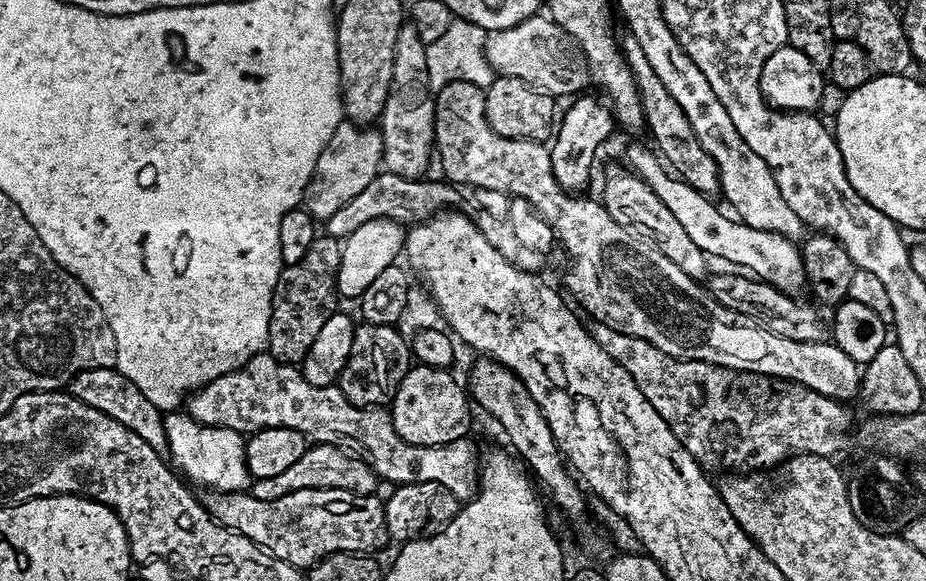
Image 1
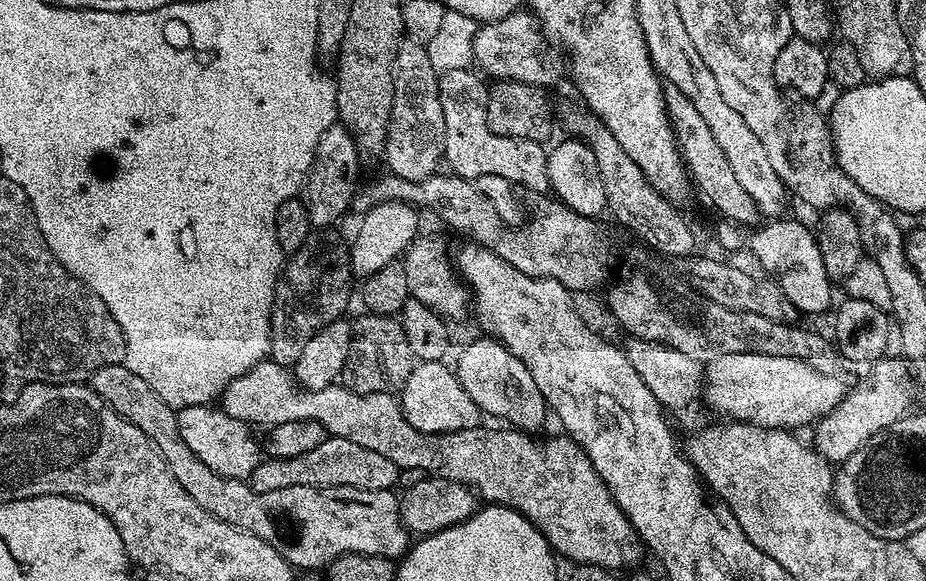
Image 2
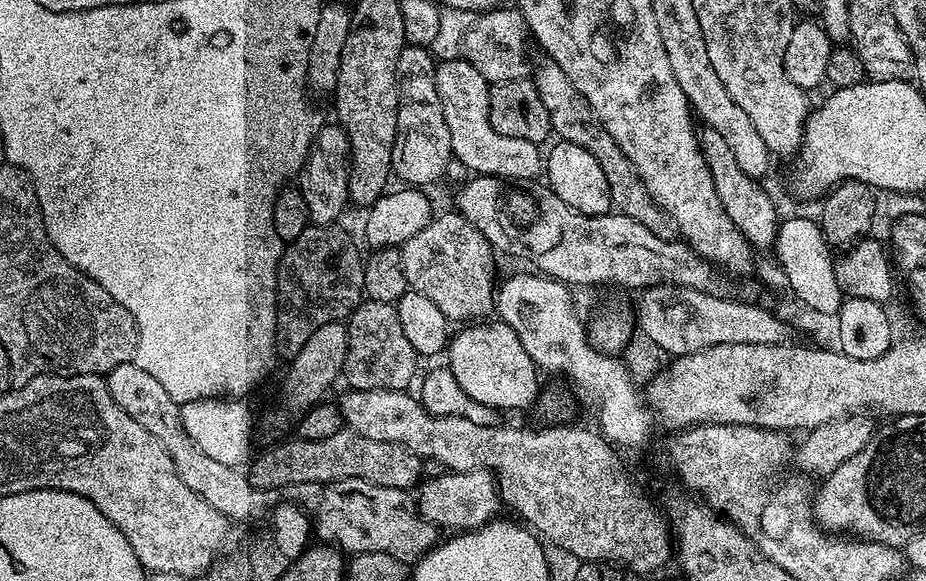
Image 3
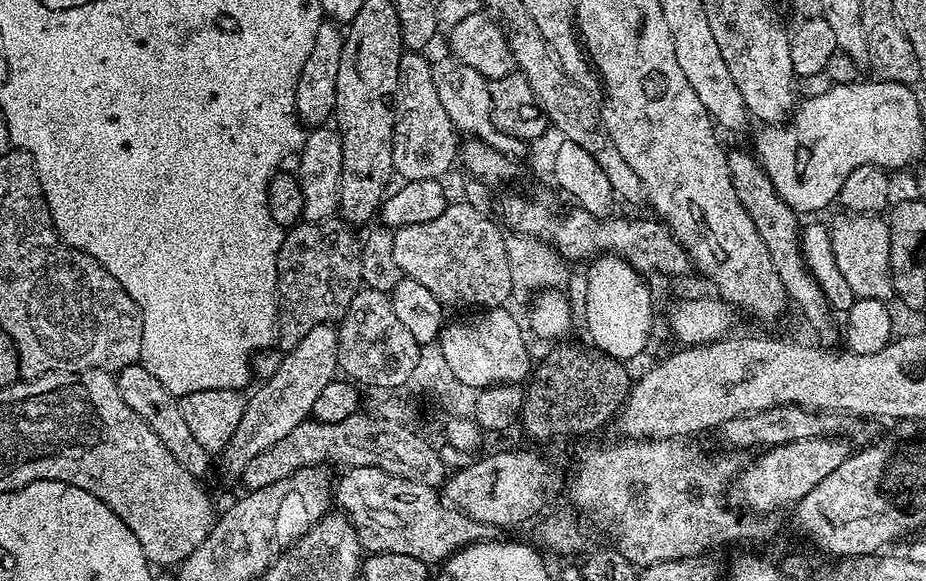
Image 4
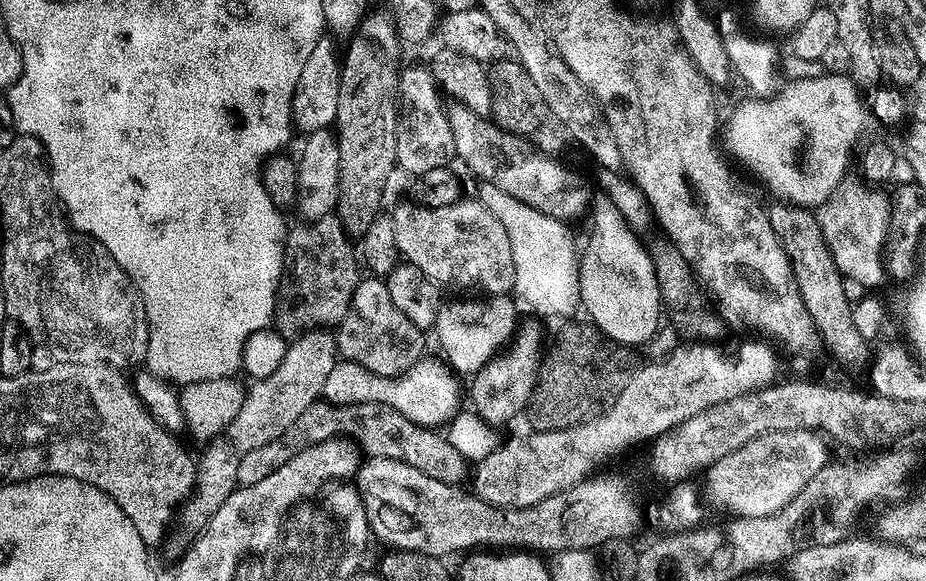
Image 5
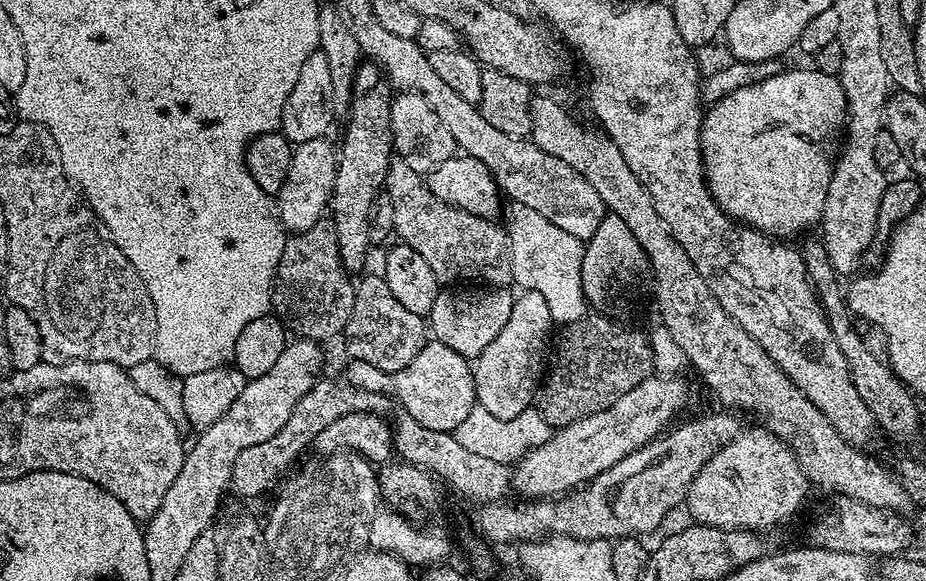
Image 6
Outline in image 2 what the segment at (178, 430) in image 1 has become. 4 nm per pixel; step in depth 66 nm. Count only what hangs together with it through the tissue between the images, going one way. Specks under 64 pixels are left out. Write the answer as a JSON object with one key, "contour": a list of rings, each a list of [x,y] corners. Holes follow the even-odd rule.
{"contour":[[[216,406],[182,408],[177,411],[176,417],[182,442],[186,442],[186,446],[190,446],[190,450],[194,450],[194,454],[206,462],[206,466],[215,468],[218,475],[231,480],[247,481],[251,477],[257,456],[256,440],[249,425],[238,418],[230,418]]]}

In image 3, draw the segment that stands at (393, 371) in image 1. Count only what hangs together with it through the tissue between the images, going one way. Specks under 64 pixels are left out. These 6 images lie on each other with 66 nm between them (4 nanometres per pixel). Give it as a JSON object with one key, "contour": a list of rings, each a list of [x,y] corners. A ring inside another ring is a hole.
{"contour":[[[365,299],[348,316],[346,327],[348,329],[348,349],[342,369],[342,380],[348,383],[347,387],[358,392],[369,392],[370,390],[405,391],[409,387],[408,383],[416,376],[418,353],[414,350],[414,346],[410,346],[410,341],[407,340],[406,333],[402,330],[402,322],[398,322],[395,303],[387,304],[386,302]]]}

